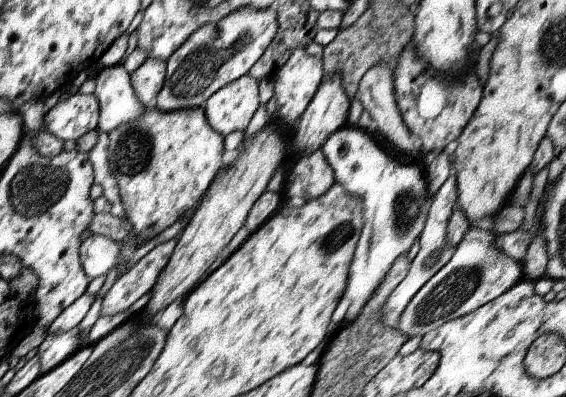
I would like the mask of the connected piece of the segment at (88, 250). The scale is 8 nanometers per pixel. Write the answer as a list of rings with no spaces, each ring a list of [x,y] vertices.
[[[92,234],[80,244],[80,261],[83,270],[89,280],[95,280],[98,276],[107,275],[113,266],[119,266],[120,275],[123,264],[131,256],[124,260],[119,258],[120,243],[104,235]]]

